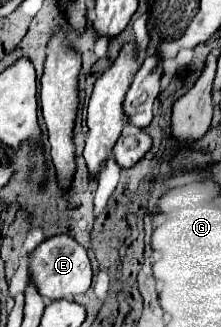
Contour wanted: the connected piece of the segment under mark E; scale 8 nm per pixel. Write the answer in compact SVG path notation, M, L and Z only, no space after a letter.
M55 235L37 245L37 249L29 253L29 275L47 301L73 299L91 287L91 263L87 251L69 235Z

